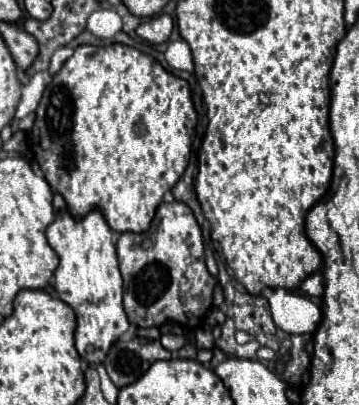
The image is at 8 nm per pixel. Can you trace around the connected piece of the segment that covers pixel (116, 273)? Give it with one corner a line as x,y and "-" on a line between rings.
91,211
83,219
59,213
47,227
47,241
61,259
55,269
55,291
77,315
75,349
89,365
97,367
103,363
115,341
129,329
129,321
123,311
123,279
111,229
99,211

